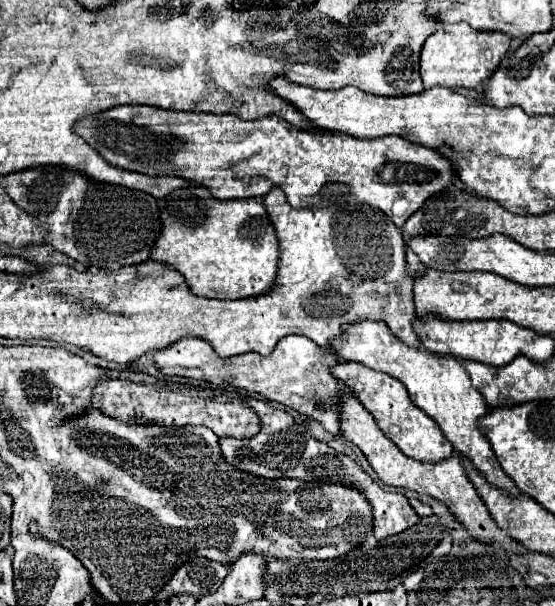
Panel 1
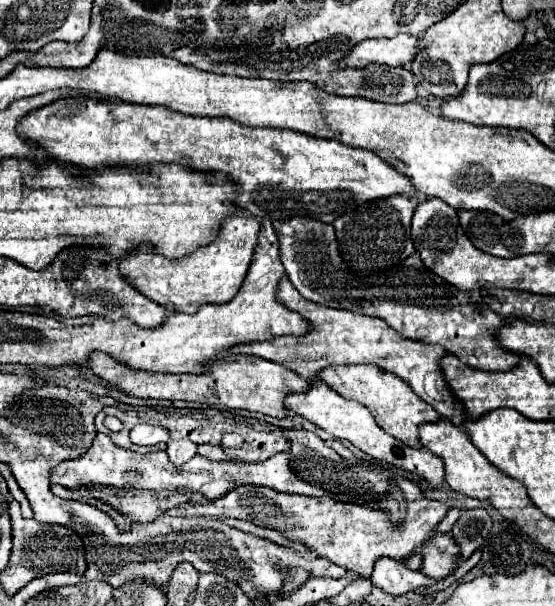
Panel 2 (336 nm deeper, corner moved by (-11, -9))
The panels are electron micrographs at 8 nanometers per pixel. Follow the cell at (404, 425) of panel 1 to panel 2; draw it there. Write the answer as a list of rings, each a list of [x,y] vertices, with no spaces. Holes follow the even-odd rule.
[[[332,365],[326,367],[324,371],[318,373],[318,379],[326,381],[326,385],[330,389],[334,389],[336,393],[340,393],[346,399],[354,399],[358,403],[362,403],[364,407],[370,409],[370,413],[374,415],[376,423],[394,439],[406,443],[408,447],[416,447],[420,449],[420,425],[424,423],[434,423],[440,419],[440,415],[426,403],[422,401],[400,377],[396,377],[394,373],[382,371],[376,365]]]

